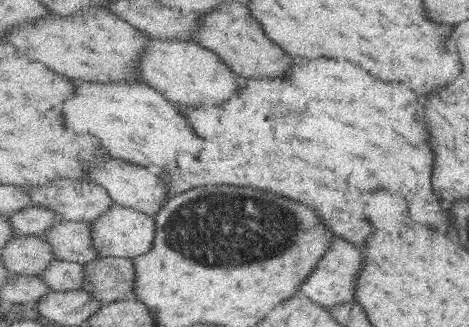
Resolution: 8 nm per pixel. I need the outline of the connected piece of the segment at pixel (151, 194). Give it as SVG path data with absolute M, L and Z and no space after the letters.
M105 160L105 162L97 164L95 170L91 170L88 180L104 186L116 204L149 213L154 218L163 210L170 198L169 188L165 186L167 182L161 176L153 174L145 166L127 164L127 162L121 162L121 160Z

